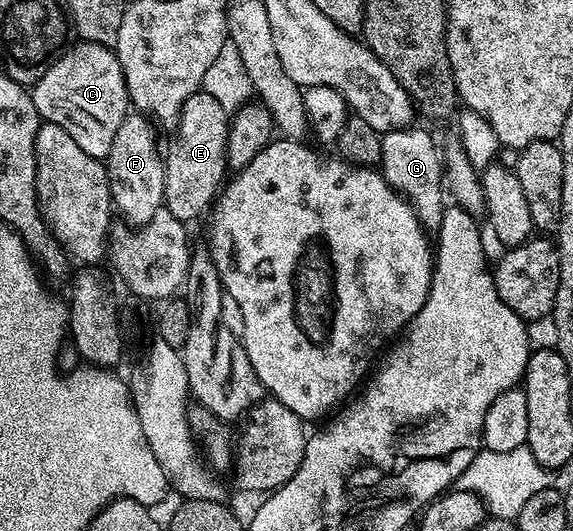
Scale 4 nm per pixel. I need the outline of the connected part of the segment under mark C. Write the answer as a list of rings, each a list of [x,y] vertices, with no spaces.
[[[80,41],[62,51],[41,79],[33,83],[31,93],[42,119],[66,128],[79,148],[98,160],[108,157],[111,143],[131,106],[116,53],[94,42]]]

